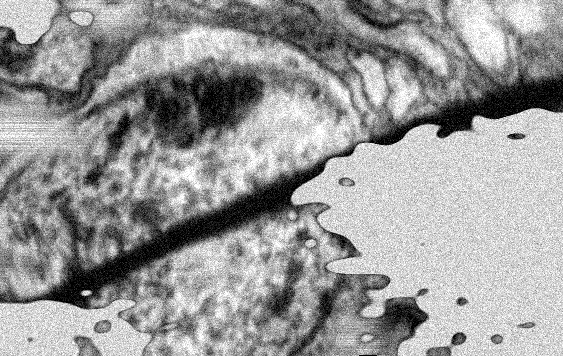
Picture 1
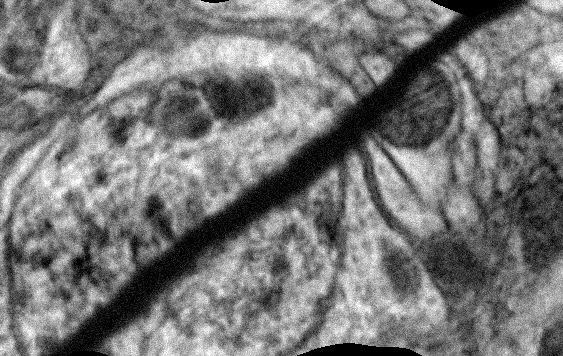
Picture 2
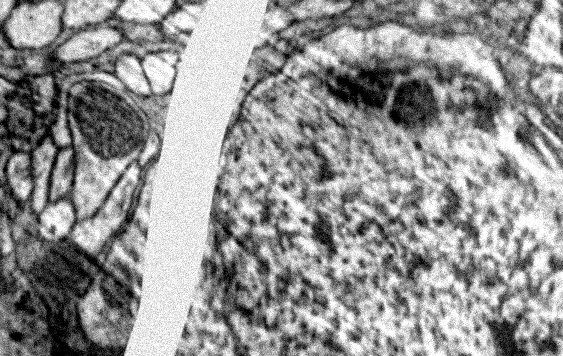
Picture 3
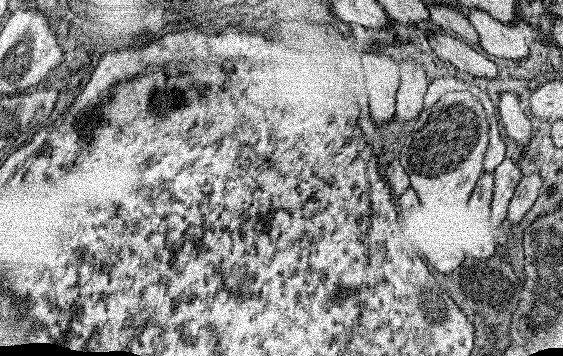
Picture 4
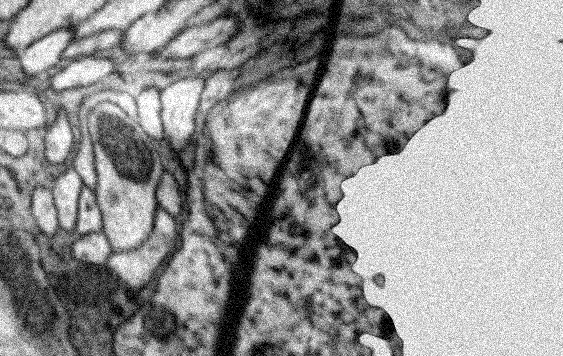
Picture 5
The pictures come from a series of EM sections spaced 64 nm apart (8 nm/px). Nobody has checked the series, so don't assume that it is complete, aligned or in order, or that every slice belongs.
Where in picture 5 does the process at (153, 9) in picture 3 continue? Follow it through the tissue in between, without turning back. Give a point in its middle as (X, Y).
(152, 32)

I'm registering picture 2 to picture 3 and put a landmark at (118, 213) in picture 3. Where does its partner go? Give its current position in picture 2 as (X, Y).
(394, 206)

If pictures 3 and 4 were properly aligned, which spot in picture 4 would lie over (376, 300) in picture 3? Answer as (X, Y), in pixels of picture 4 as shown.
(208, 294)

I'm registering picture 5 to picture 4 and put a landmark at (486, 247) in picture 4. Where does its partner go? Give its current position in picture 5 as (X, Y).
(86, 249)

